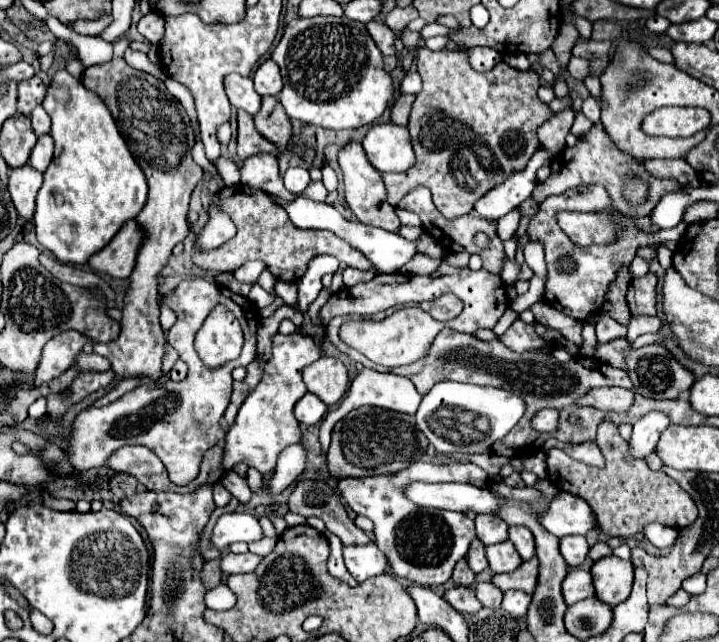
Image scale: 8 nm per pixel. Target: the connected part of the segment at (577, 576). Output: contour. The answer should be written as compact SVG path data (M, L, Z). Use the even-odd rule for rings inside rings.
M581 567L569 569L569 573L563 581L563 597L565 597L567 605L573 605L573 603L583 601L593 595L595 595L595 587L591 583L591 573Z

